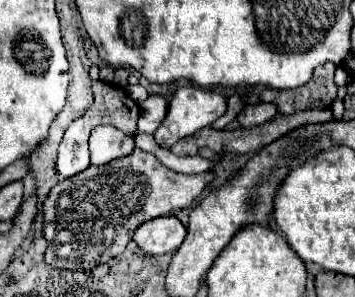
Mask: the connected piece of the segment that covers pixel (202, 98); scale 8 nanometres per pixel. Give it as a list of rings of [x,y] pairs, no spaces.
[[[183,86],[175,92],[161,128],[153,134],[157,144],[171,148],[177,140],[211,126],[227,110],[227,100],[219,92]]]

